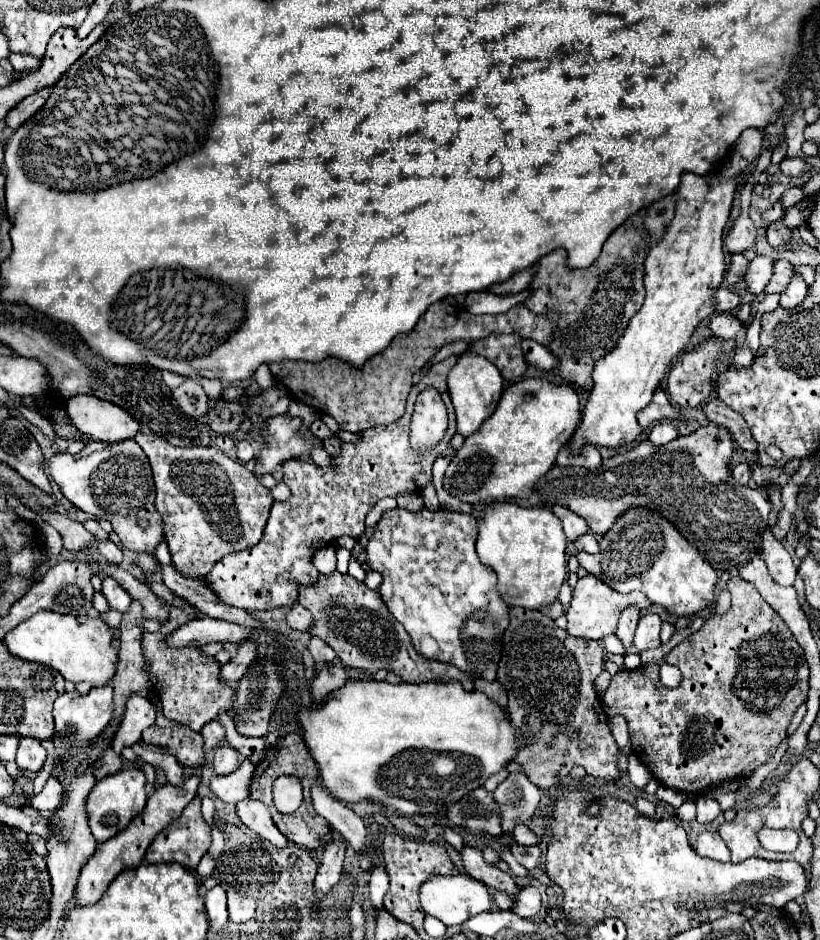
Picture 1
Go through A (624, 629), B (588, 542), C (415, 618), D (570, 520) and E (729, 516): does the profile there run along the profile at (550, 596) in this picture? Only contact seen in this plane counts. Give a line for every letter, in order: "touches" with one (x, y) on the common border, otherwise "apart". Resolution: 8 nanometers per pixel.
A: apart
B: touches (566, 548)
C: touches (488, 565)
D: touches (560, 524)
E: touches (531, 506)

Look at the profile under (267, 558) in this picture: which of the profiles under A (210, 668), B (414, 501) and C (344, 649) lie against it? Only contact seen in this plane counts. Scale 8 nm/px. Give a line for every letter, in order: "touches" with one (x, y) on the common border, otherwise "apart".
A: apart
B: touches (408, 495)
C: touches (306, 587)

